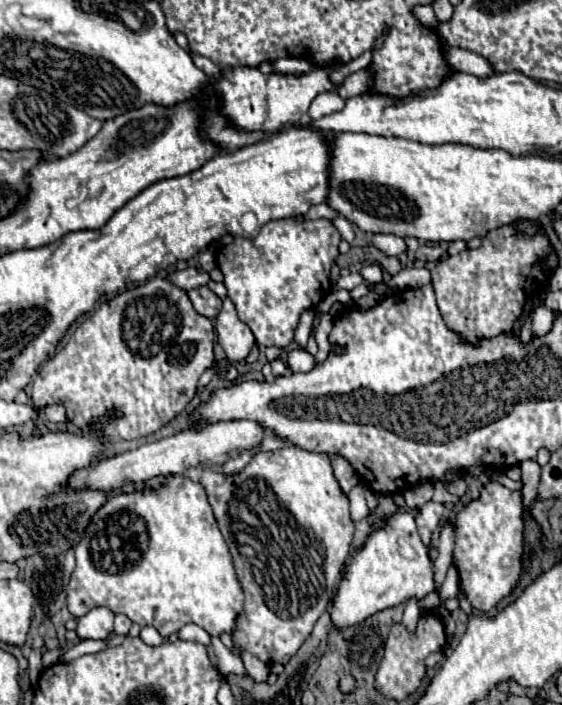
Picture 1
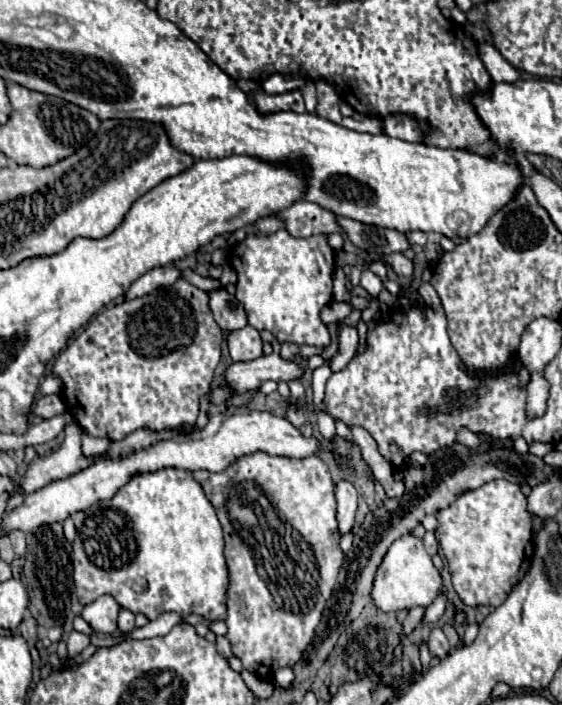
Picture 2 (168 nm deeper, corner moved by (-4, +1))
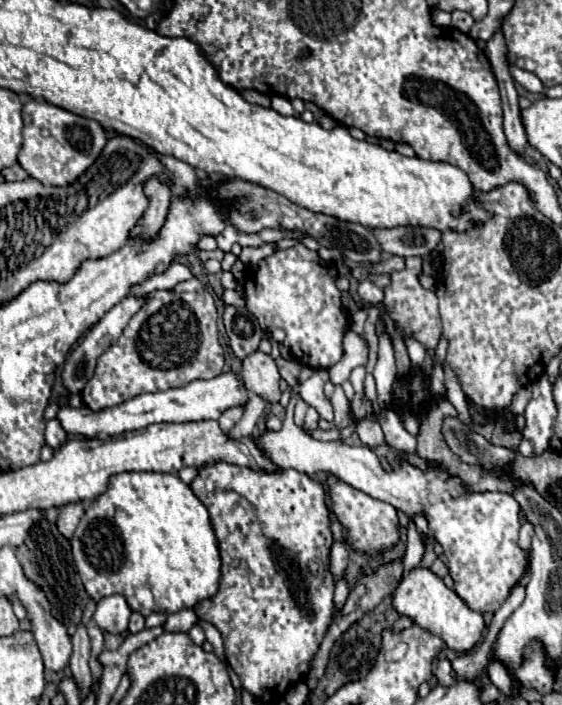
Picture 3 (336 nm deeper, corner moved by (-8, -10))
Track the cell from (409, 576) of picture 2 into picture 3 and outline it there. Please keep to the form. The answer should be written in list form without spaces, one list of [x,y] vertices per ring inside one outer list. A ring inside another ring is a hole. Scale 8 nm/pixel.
[[[415,567],[413,571],[403,573],[403,579],[393,593],[393,607],[399,615],[411,617],[419,627],[441,637],[449,649],[459,653],[471,651],[479,643],[481,633],[485,629],[483,615],[479,611],[469,609],[467,603],[453,589],[445,587],[445,583],[435,573],[423,567]]]

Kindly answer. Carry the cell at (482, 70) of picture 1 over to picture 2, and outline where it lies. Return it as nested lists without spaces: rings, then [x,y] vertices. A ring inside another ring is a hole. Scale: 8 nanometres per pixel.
[[[491,44],[479,46],[479,58],[485,64],[493,82],[515,82],[519,78],[517,70]]]

